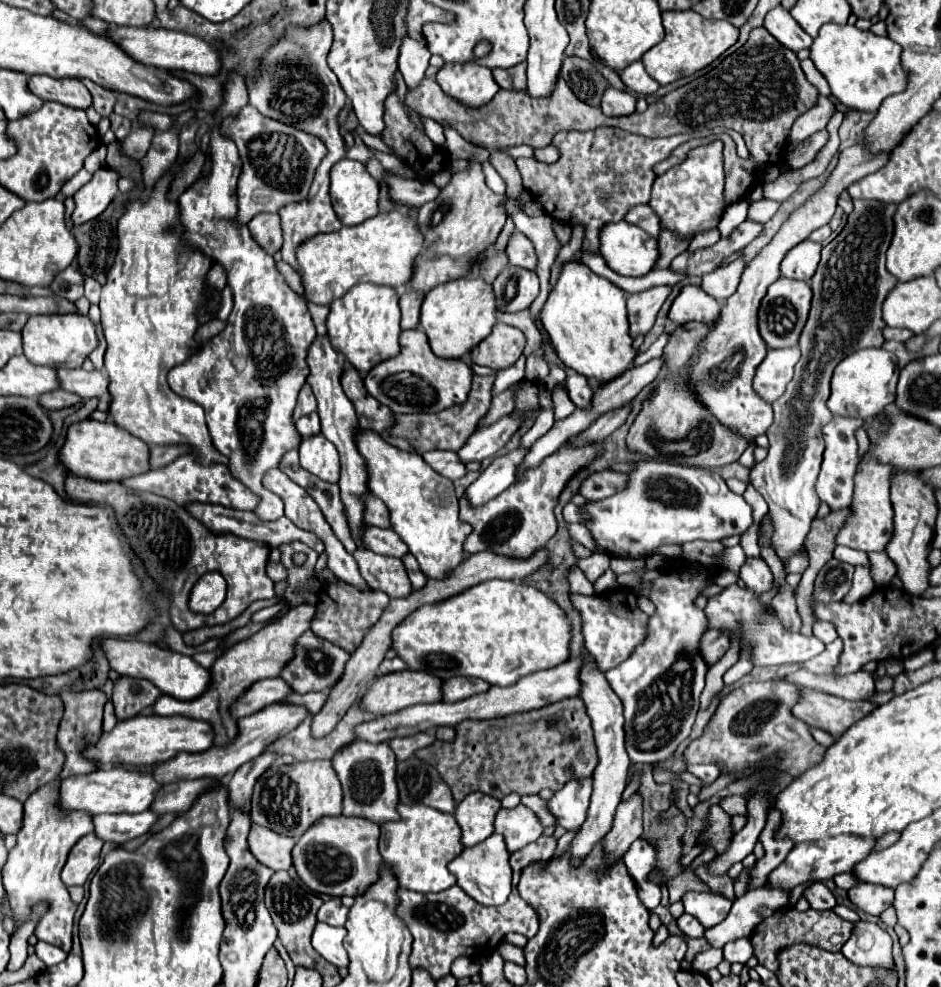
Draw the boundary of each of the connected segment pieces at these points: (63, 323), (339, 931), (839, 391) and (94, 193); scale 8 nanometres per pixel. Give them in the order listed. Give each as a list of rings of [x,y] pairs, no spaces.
[[[40,314],[30,316],[22,330],[24,354],[30,362],[52,368],[80,368],[90,352],[98,346],[96,326],[82,314]]]
[[[324,922],[316,924],[316,930],[312,934],[312,946],[314,950],[326,958],[330,964],[334,966],[348,966],[348,954],[342,946],[342,940],[346,938],[346,930],[344,928],[336,928]]]
[[[862,348],[844,358],[834,370],[832,376],[832,394],[828,398],[828,408],[838,416],[856,416],[856,418],[874,418],[896,398],[898,382],[898,364],[892,352],[884,348]]]
[[[100,168],[94,174],[94,178],[74,194],[76,202],[76,210],[72,214],[74,224],[84,224],[102,214],[116,194],[118,194],[118,174],[110,168]]]

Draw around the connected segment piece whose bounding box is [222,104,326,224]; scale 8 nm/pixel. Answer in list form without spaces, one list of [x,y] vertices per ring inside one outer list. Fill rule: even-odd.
[[[250,104],[240,110],[238,118],[226,120],[222,130],[236,142],[244,164],[238,180],[238,222],[246,224],[254,214],[278,212],[286,202],[298,202],[306,198],[314,170],[326,156],[326,146],[318,138],[302,130],[294,130],[278,120],[266,118]]]

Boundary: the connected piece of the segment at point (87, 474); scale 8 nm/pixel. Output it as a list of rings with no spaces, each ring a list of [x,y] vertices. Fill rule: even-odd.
[[[82,420],[68,428],[66,442],[58,452],[58,460],[64,468],[76,476],[90,480],[122,480],[148,470],[148,444],[126,430],[118,430],[112,422],[98,420]]]

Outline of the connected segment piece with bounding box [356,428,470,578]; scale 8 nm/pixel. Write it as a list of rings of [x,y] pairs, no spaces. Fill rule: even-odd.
[[[358,428],[356,448],[366,460],[370,494],[386,504],[392,530],[406,542],[426,576],[444,578],[446,570],[454,570],[454,566],[462,562],[462,544],[466,534],[470,534],[470,526],[458,520],[458,498],[454,496],[454,484],[436,474],[420,454],[388,444],[374,430]]]

